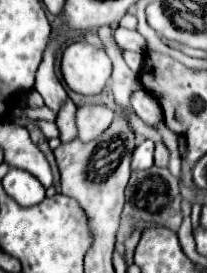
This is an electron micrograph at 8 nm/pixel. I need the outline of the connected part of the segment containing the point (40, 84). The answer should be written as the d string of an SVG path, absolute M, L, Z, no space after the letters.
M50 48L44 52L44 60L42 60L42 64L38 68L38 74L36 74L34 90L44 98L44 104L50 110L54 110L56 114L60 112L60 106L68 100L68 94L66 94L64 86L60 84L60 80L54 74L54 56L52 56Z

